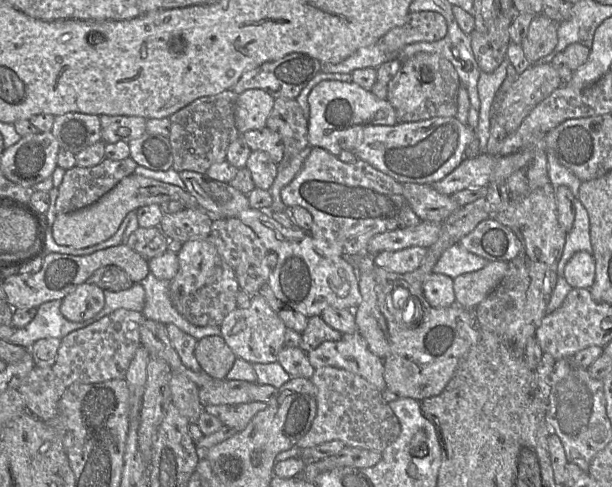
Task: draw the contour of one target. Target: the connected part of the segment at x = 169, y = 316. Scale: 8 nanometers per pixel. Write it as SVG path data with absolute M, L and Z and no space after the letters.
M150 271L139 283L145 292L144 308L141 313L146 319L164 325L174 324L196 340L221 335L218 326L195 326L178 313L169 298L169 281L156 278Z

